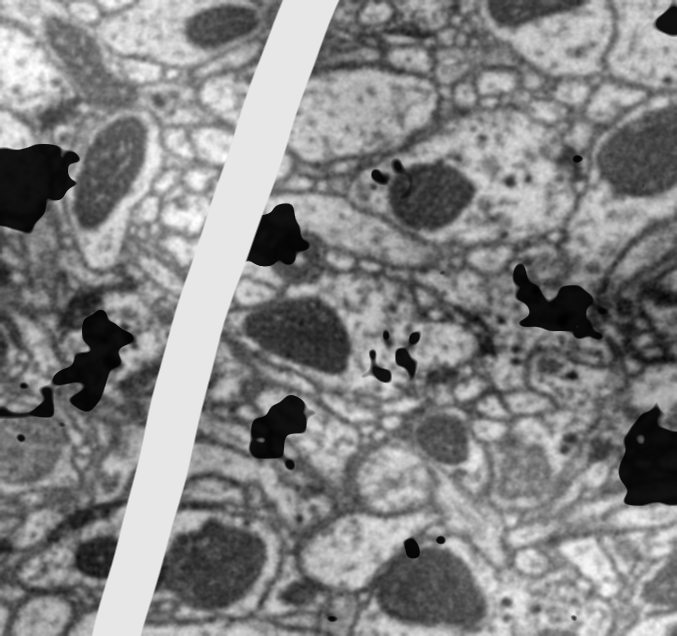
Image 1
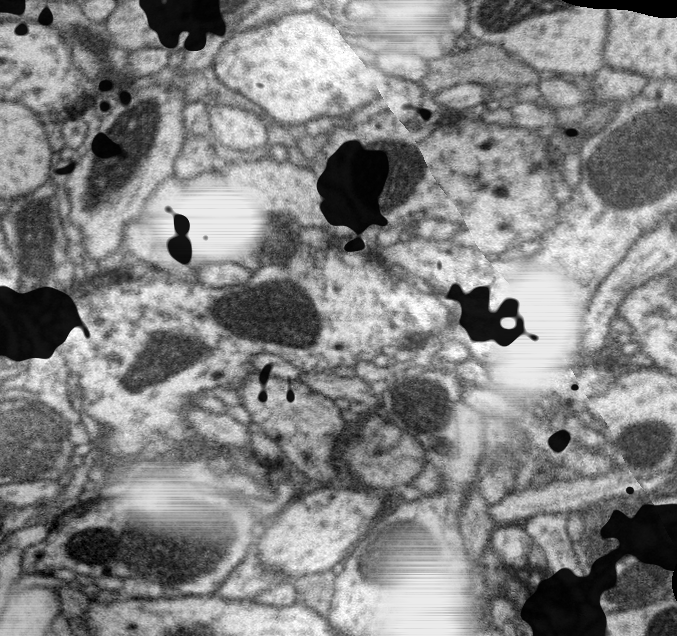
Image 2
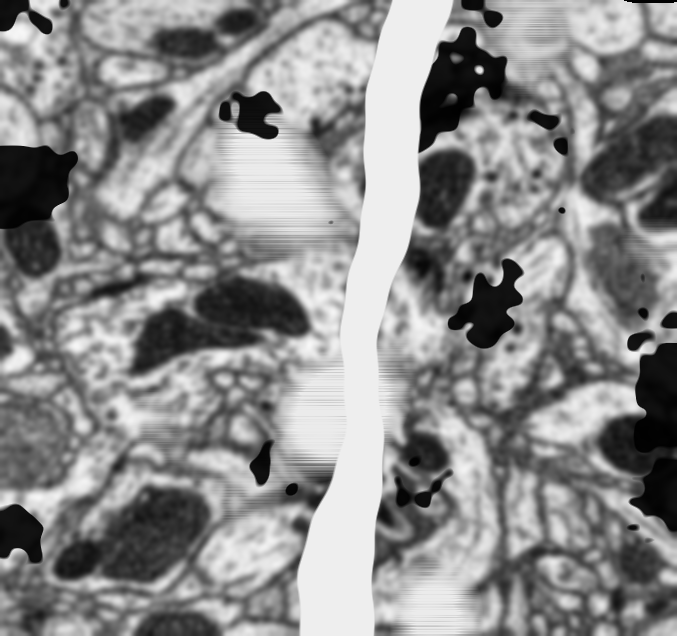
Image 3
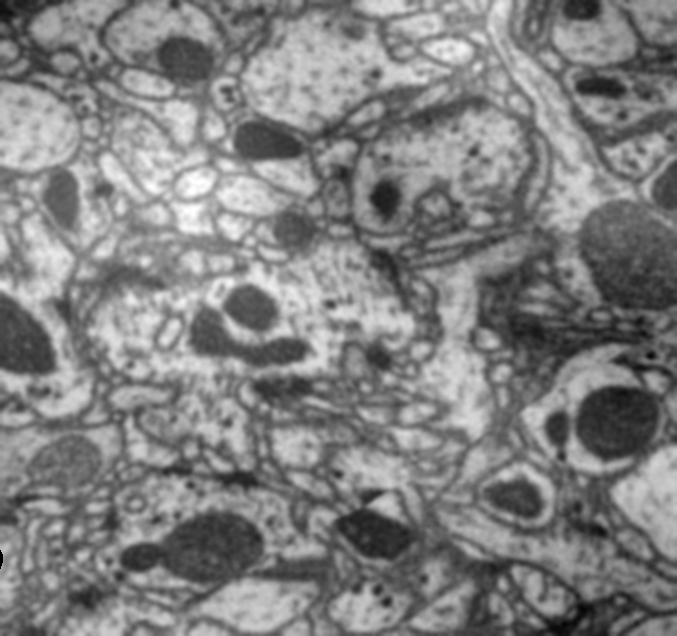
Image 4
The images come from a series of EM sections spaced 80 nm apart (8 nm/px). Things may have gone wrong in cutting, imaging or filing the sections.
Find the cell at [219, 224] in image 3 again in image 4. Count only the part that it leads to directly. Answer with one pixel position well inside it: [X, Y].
[231, 228]

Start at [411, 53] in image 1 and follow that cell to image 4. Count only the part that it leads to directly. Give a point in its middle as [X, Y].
[455, 51]

